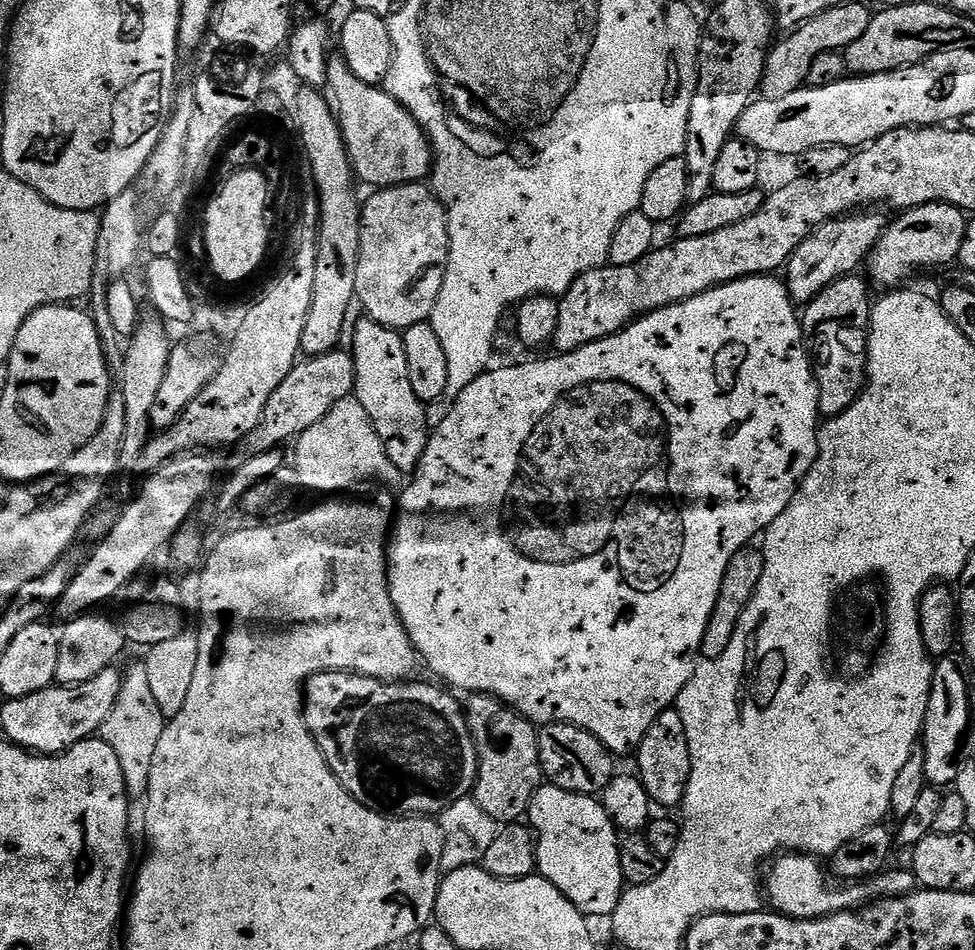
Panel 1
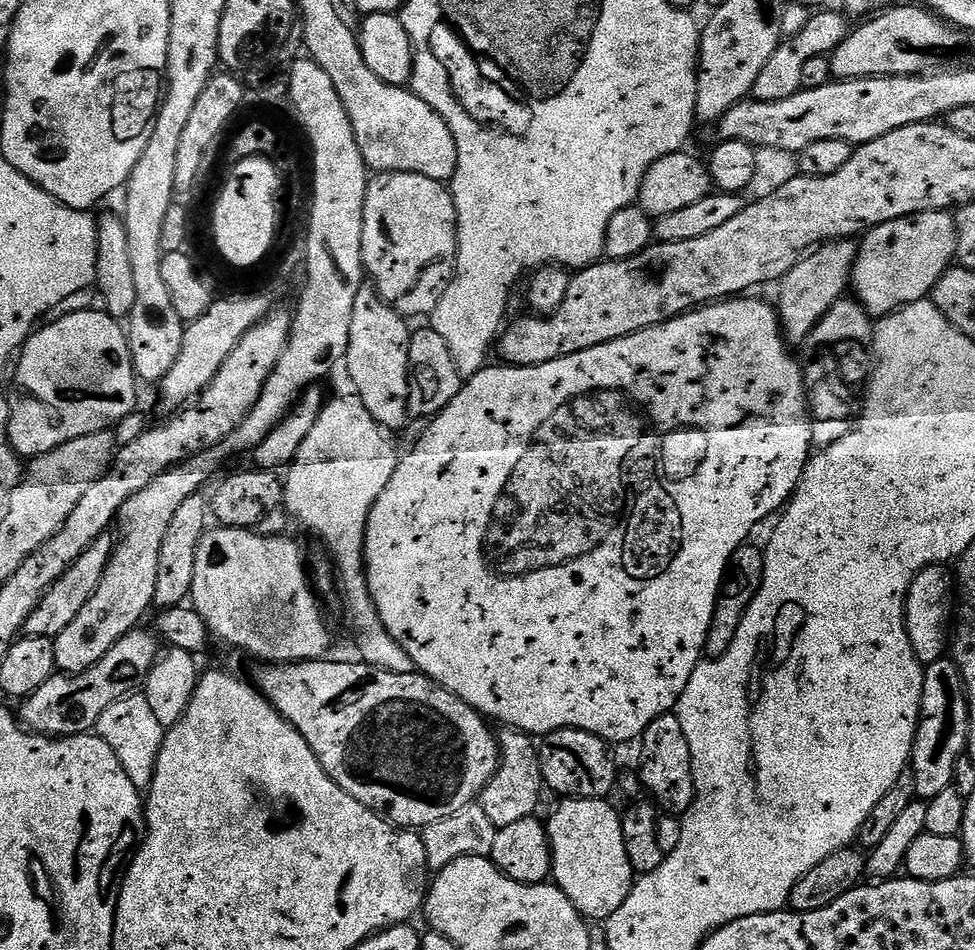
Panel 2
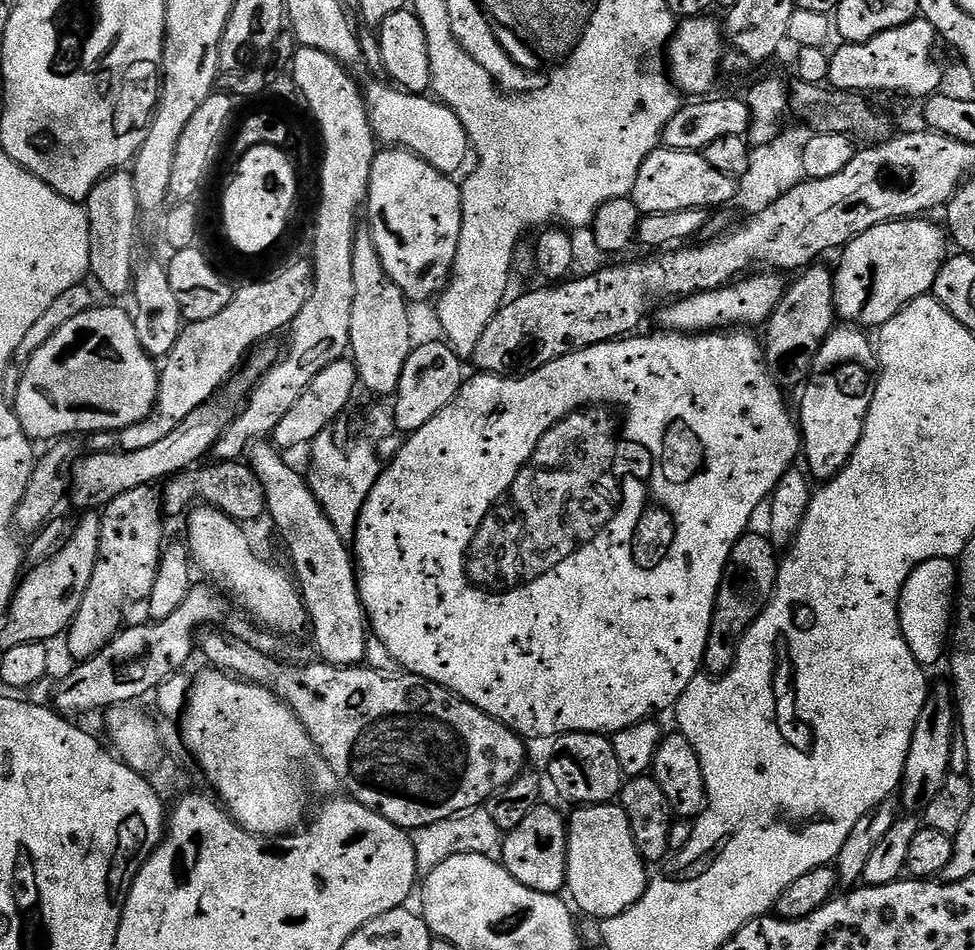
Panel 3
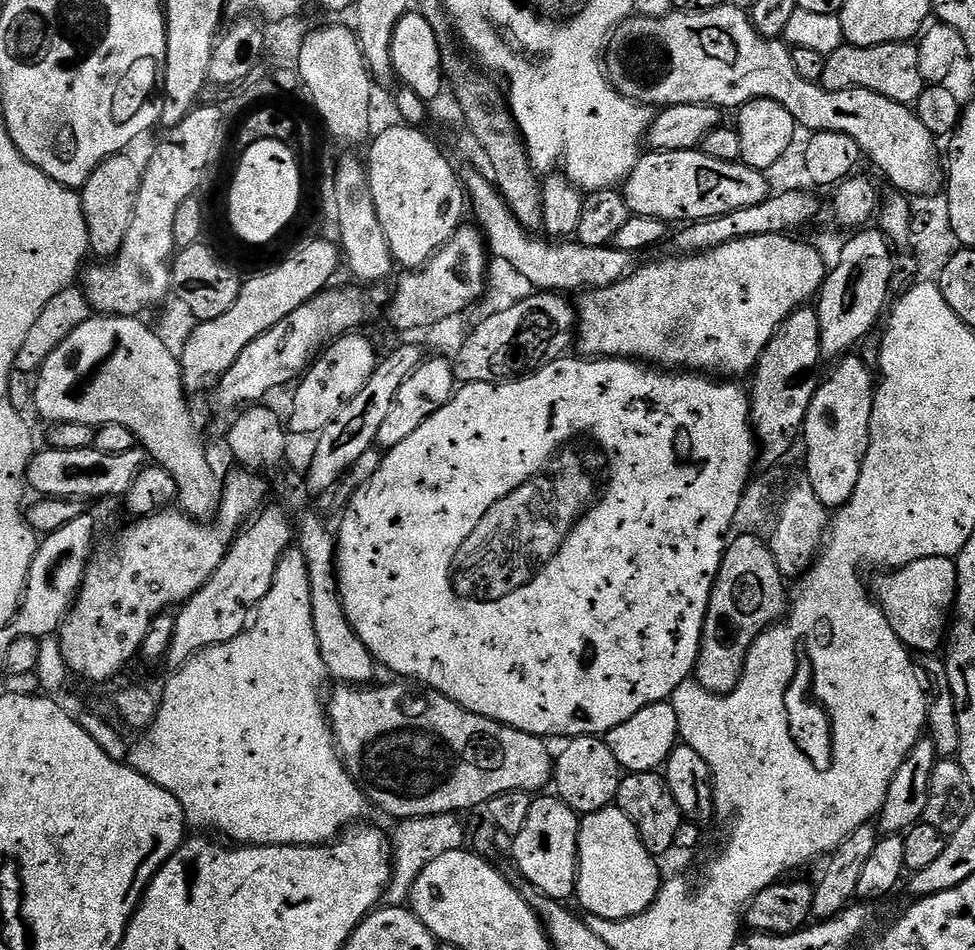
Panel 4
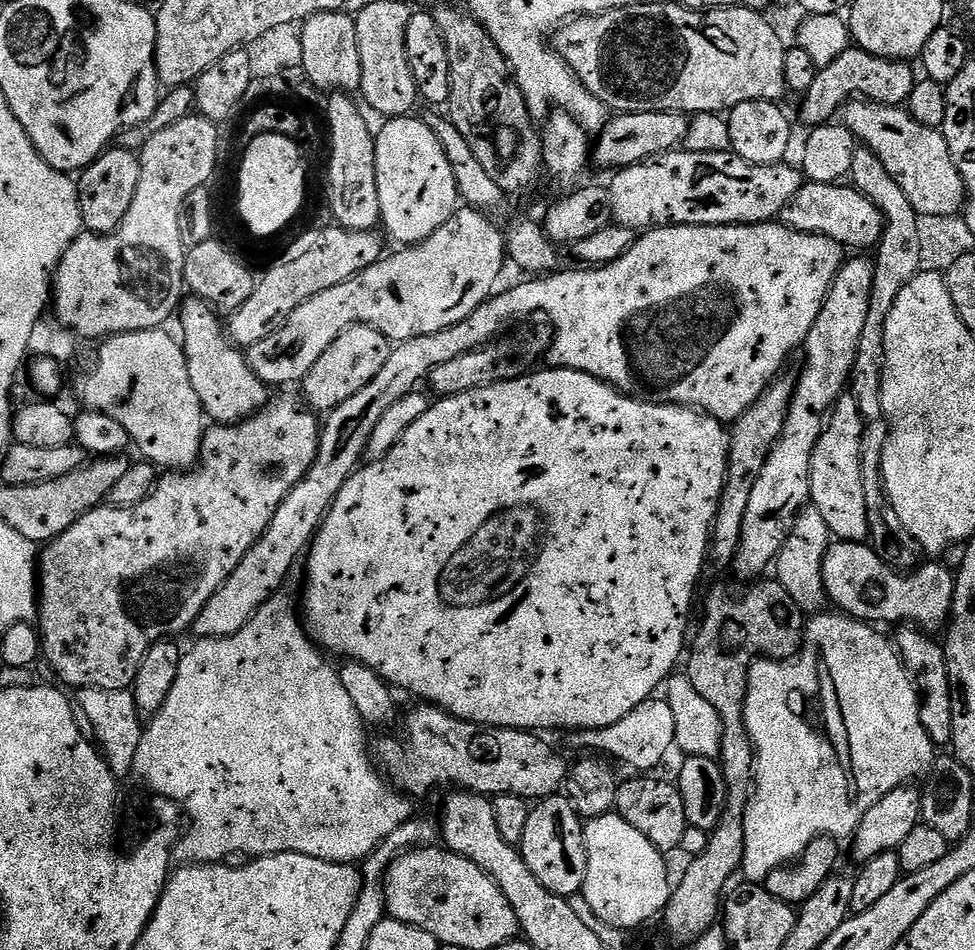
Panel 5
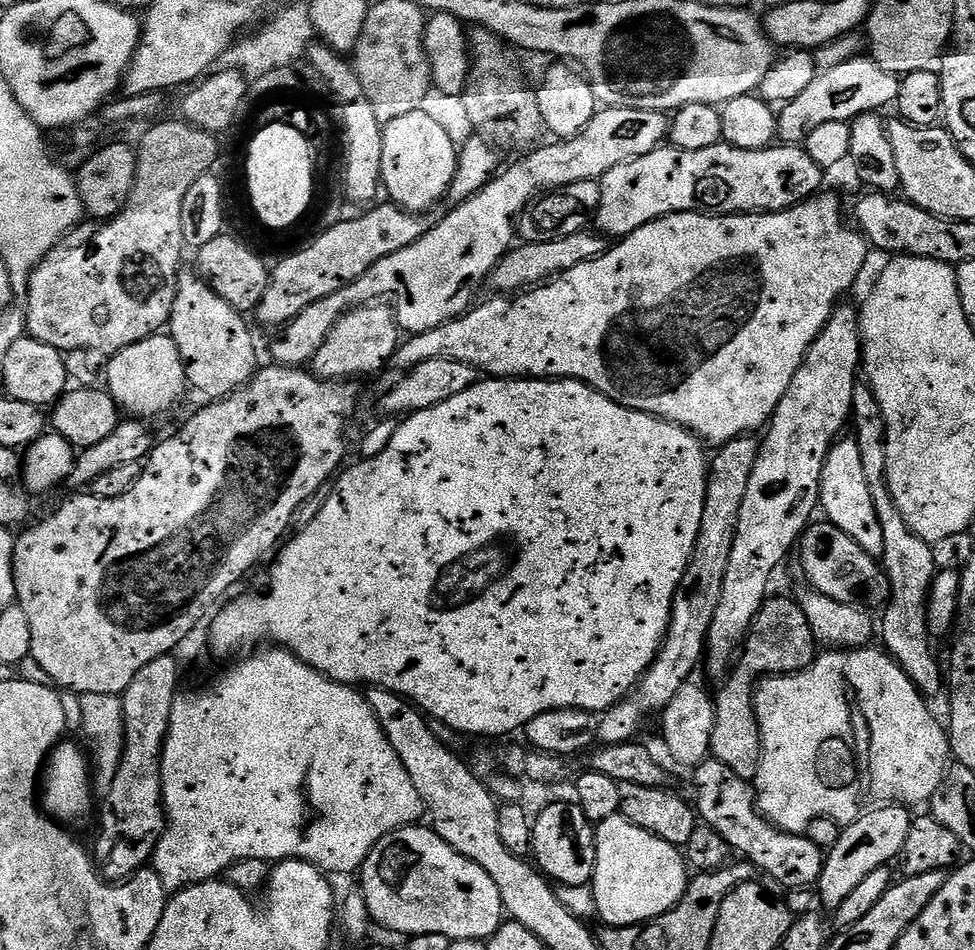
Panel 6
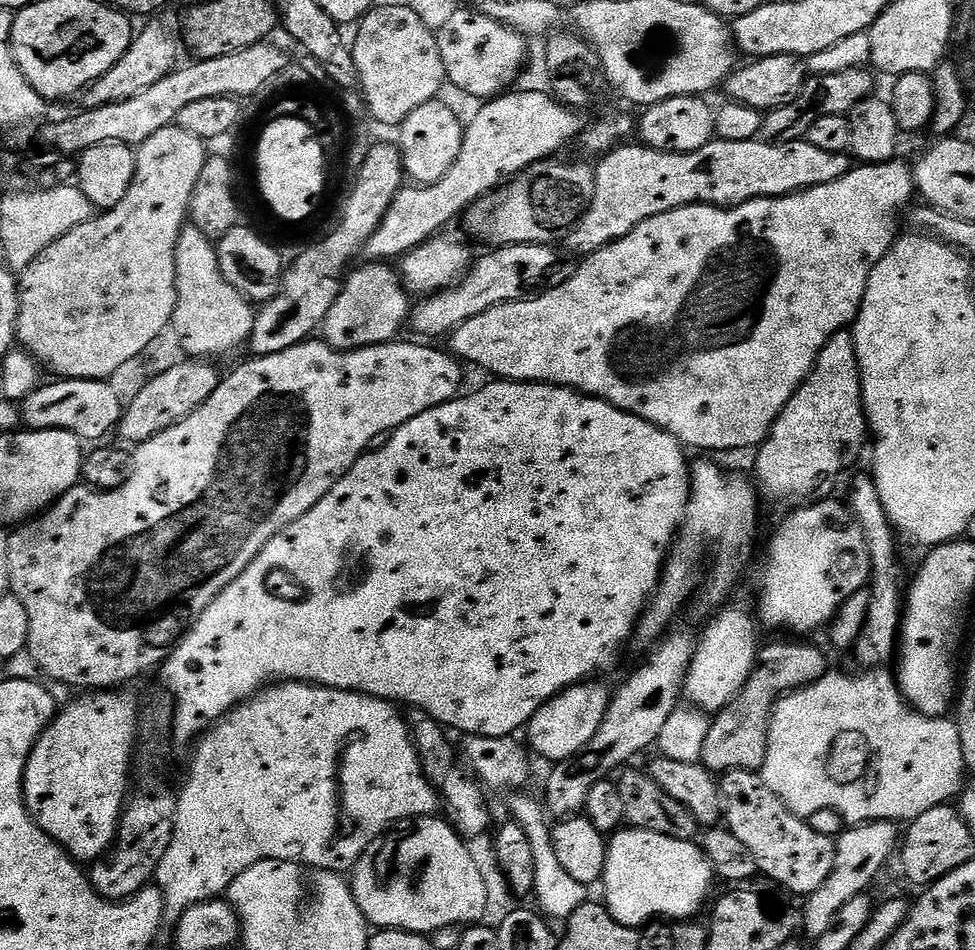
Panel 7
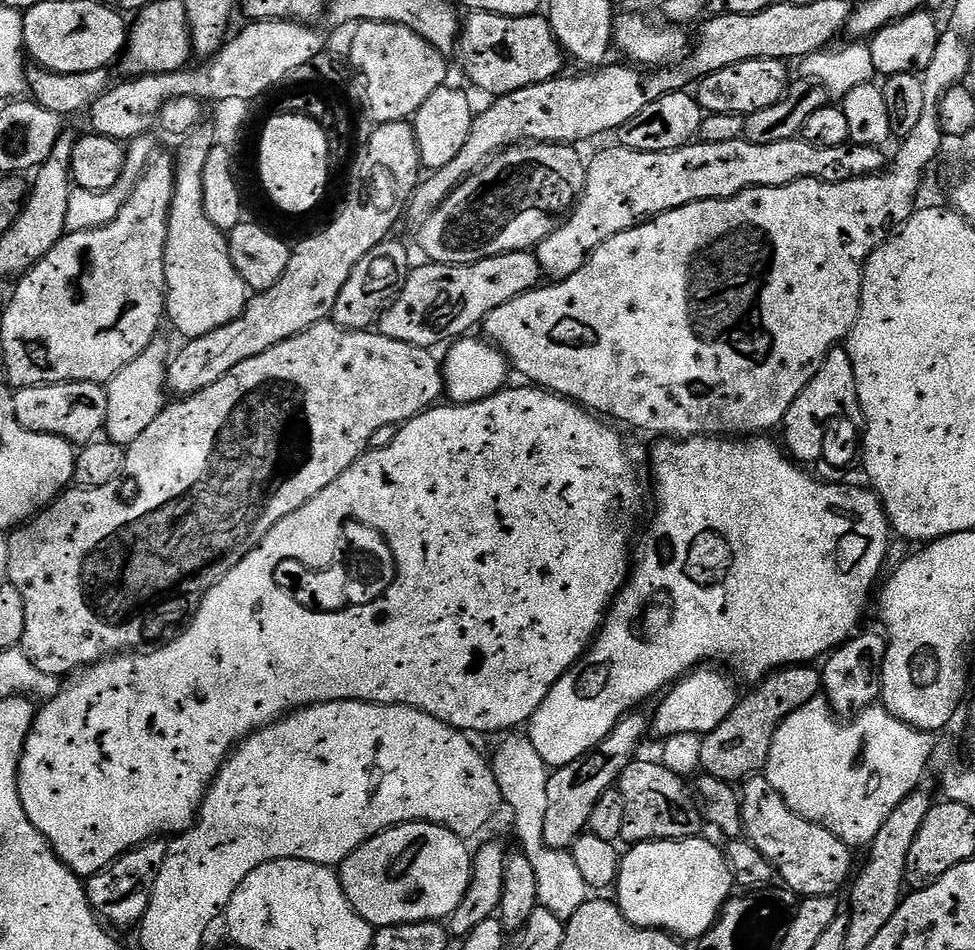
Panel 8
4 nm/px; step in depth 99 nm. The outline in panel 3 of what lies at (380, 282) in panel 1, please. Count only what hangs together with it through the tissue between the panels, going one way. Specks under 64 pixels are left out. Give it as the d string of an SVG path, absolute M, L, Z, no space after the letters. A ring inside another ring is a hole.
M385 147L377 151L374 166L370 170L366 216L378 258L386 266L386 274L402 290L405 300L428 300L447 285L453 271L462 234L462 188L455 184L451 175L434 170L420 156L406 152L403 148Z

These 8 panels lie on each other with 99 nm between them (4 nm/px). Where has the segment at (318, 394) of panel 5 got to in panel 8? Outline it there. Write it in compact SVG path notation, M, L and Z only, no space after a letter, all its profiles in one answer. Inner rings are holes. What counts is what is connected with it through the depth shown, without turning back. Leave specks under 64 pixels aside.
M389 238L378 242L362 262L350 270L350 278L346 278L346 286L342 286L342 294L338 294L338 302L334 302L331 319L343 328L368 330L380 319L380 313L391 304L399 292L410 271L408 264L408 248L397 238Z

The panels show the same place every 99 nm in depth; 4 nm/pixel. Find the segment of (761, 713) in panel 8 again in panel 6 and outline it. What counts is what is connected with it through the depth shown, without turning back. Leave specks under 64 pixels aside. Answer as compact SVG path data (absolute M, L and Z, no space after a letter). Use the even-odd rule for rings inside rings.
M791 595L775 596L765 600L761 606L730 675L723 681L725 684L721 686L720 693L714 696L716 717L712 731L711 759L722 762L722 766L730 766L734 774L746 781L755 777L760 765L760 727L754 695L758 682L770 676L789 676L806 670L818 655L818 643L807 624L806 614L796 600Z

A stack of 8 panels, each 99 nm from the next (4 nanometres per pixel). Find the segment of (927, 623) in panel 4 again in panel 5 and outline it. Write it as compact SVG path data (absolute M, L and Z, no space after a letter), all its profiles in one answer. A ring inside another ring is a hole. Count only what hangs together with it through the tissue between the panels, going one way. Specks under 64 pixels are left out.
M836 540L830 544L824 558L824 589L827 592L827 599L832 604L836 603L837 605L833 605L841 613L865 622L877 622L876 620L944 622L951 617L956 589L953 569L943 568L940 564L921 563L915 570L905 574L879 555L883 556L875 547L864 542Z

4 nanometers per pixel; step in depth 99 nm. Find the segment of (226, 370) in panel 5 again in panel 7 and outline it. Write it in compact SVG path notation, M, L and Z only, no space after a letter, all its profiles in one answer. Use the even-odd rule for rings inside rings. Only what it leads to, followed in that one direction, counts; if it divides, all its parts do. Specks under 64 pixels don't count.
M191 226L180 229L176 247L176 305L171 331L176 331L180 348L188 358L228 356L235 348L249 343L256 312L249 300L226 282L218 266L216 244L202 230Z

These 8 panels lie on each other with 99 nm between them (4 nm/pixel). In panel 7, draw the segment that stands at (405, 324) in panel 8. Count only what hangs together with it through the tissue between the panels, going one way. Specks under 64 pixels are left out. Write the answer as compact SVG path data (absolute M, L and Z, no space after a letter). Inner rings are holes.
M506 244L485 251L488 252L485 256L477 255L470 271L460 283L423 297L417 303L420 305L411 309L410 328L412 324L420 338L447 337L458 326L462 326L462 322L494 306L532 300L562 286L562 282L572 277L574 264L563 251L560 253L556 250L551 244Z

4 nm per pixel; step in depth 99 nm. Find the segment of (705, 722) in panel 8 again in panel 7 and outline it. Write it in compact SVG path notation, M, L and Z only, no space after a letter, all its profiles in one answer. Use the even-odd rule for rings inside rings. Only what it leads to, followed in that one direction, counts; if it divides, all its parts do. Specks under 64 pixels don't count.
M740 604L724 608L704 628L704 637L699 637L692 661L688 667L688 677L684 683L683 699L691 707L705 714L721 712L746 686L750 674L756 669L758 643L756 644L758 620Z

